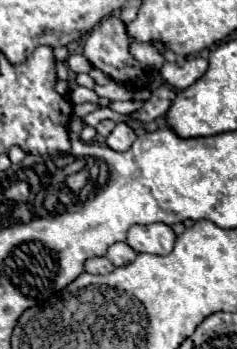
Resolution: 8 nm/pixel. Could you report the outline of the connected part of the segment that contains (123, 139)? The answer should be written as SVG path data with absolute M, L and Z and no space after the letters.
M120 122L120 124L116 124L116 128L106 138L106 144L108 144L108 148L112 148L116 152L126 152L134 140L136 140L134 130L128 124Z

